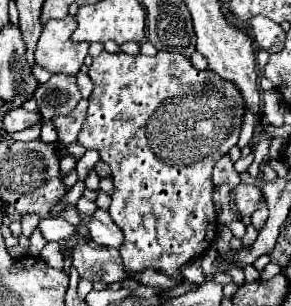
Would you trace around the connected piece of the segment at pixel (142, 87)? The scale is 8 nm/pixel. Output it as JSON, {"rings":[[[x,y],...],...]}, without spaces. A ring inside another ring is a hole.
{"rings":[[[102,51],[98,57],[94,57],[88,75],[94,83],[94,91],[88,99],[88,117],[78,135],[78,141],[86,149],[98,149],[100,159],[112,169],[114,193],[108,213],[112,221],[124,231],[124,243],[120,247],[124,271],[128,277],[134,277],[136,273],[142,273],[142,269],[156,269],[184,283],[180,267],[200,257],[216,239],[216,207],[212,201],[214,183],[210,175],[214,163],[238,143],[244,101],[230,81],[216,77],[216,73],[212,73],[210,69],[194,69],[182,53],[158,51],[154,57],[130,57],[124,53]],[[164,105],[176,105],[176,109],[184,105],[184,109],[196,109],[196,113],[204,113],[204,117],[208,117],[212,125],[220,125],[220,133],[224,133],[224,137],[220,137],[220,145],[216,145],[216,149],[212,149],[208,157],[192,161],[192,165],[168,165],[168,161],[160,161],[160,157],[152,153],[152,145],[148,145],[148,121],[152,121],[152,117],[156,117],[156,109],[164,109]]]}

